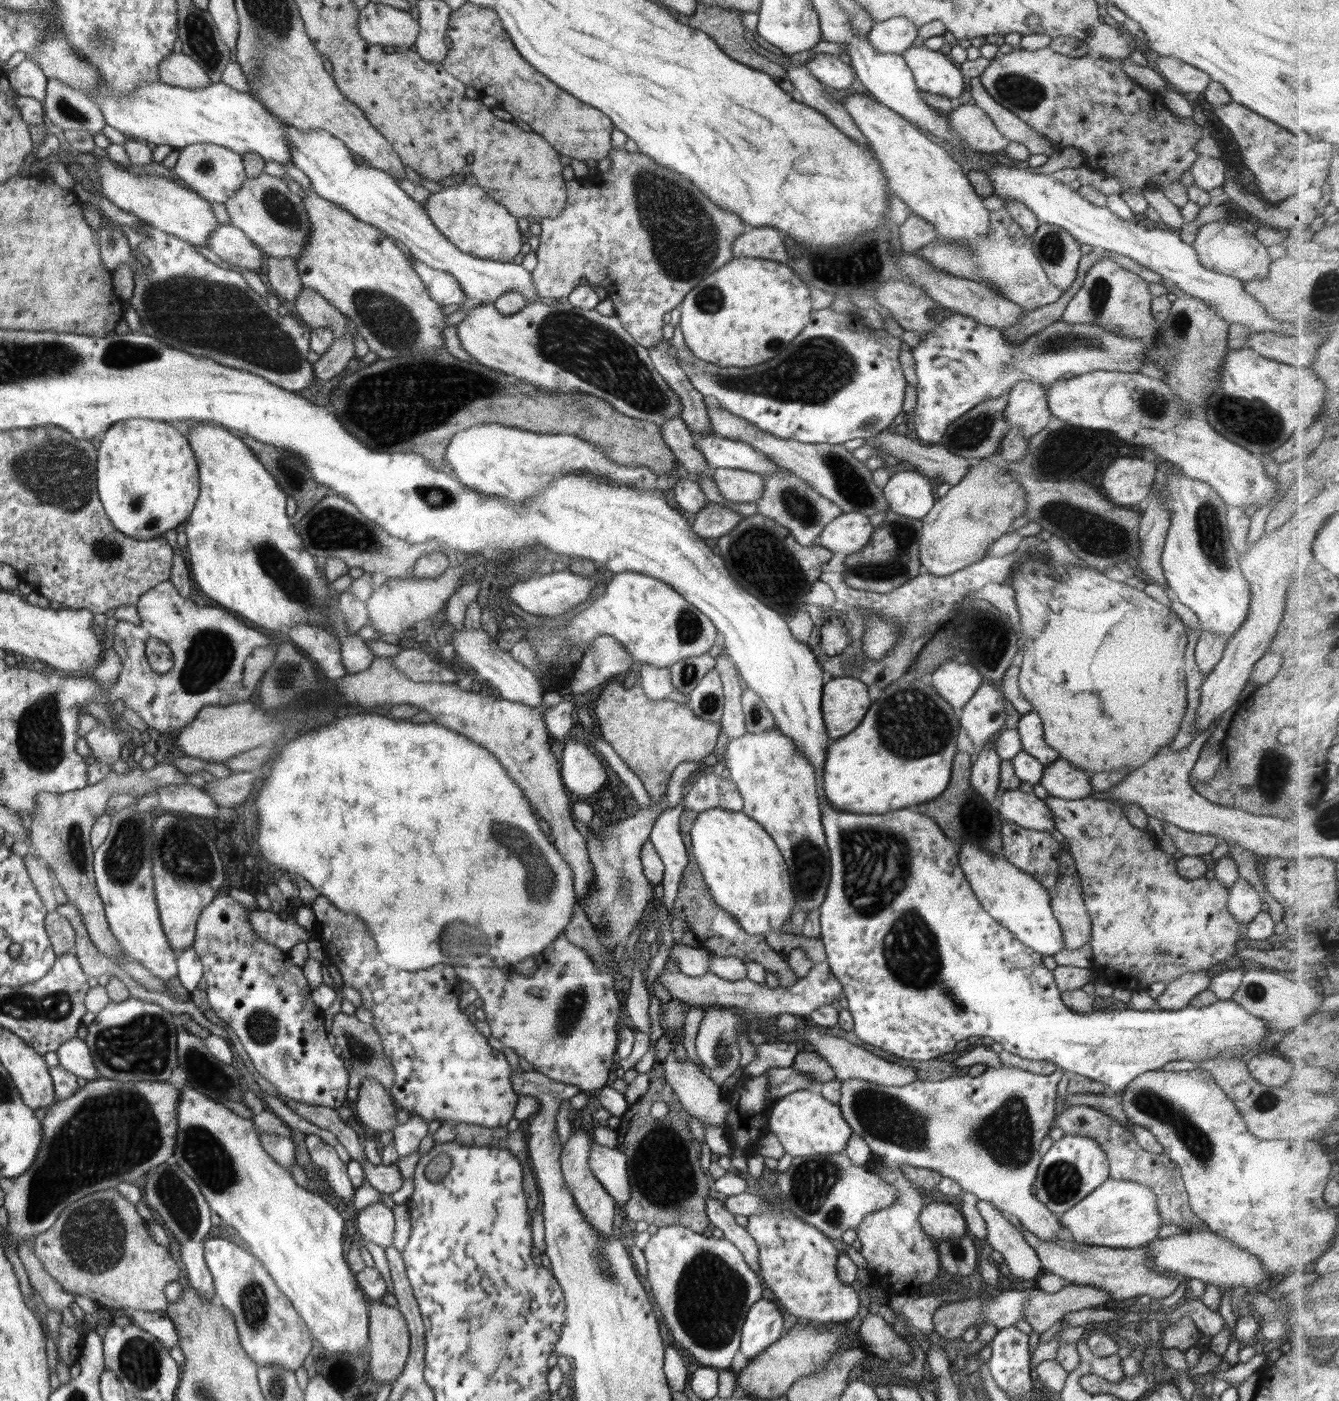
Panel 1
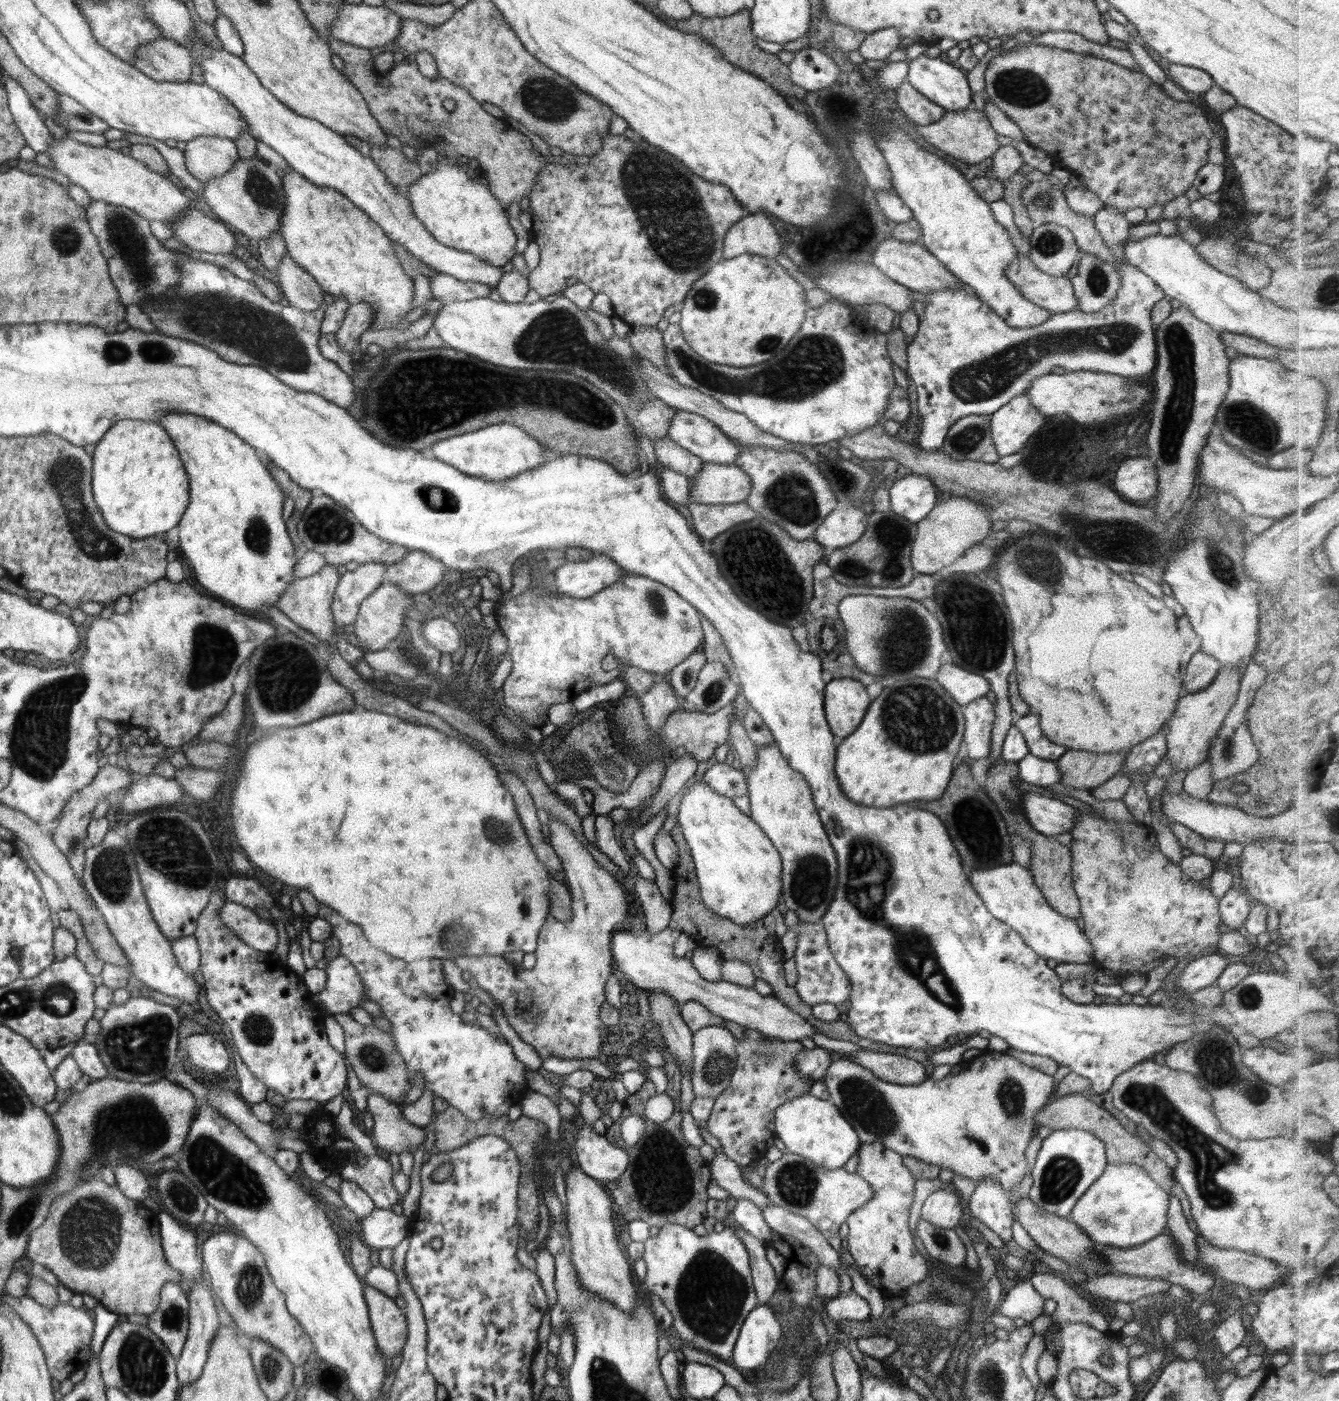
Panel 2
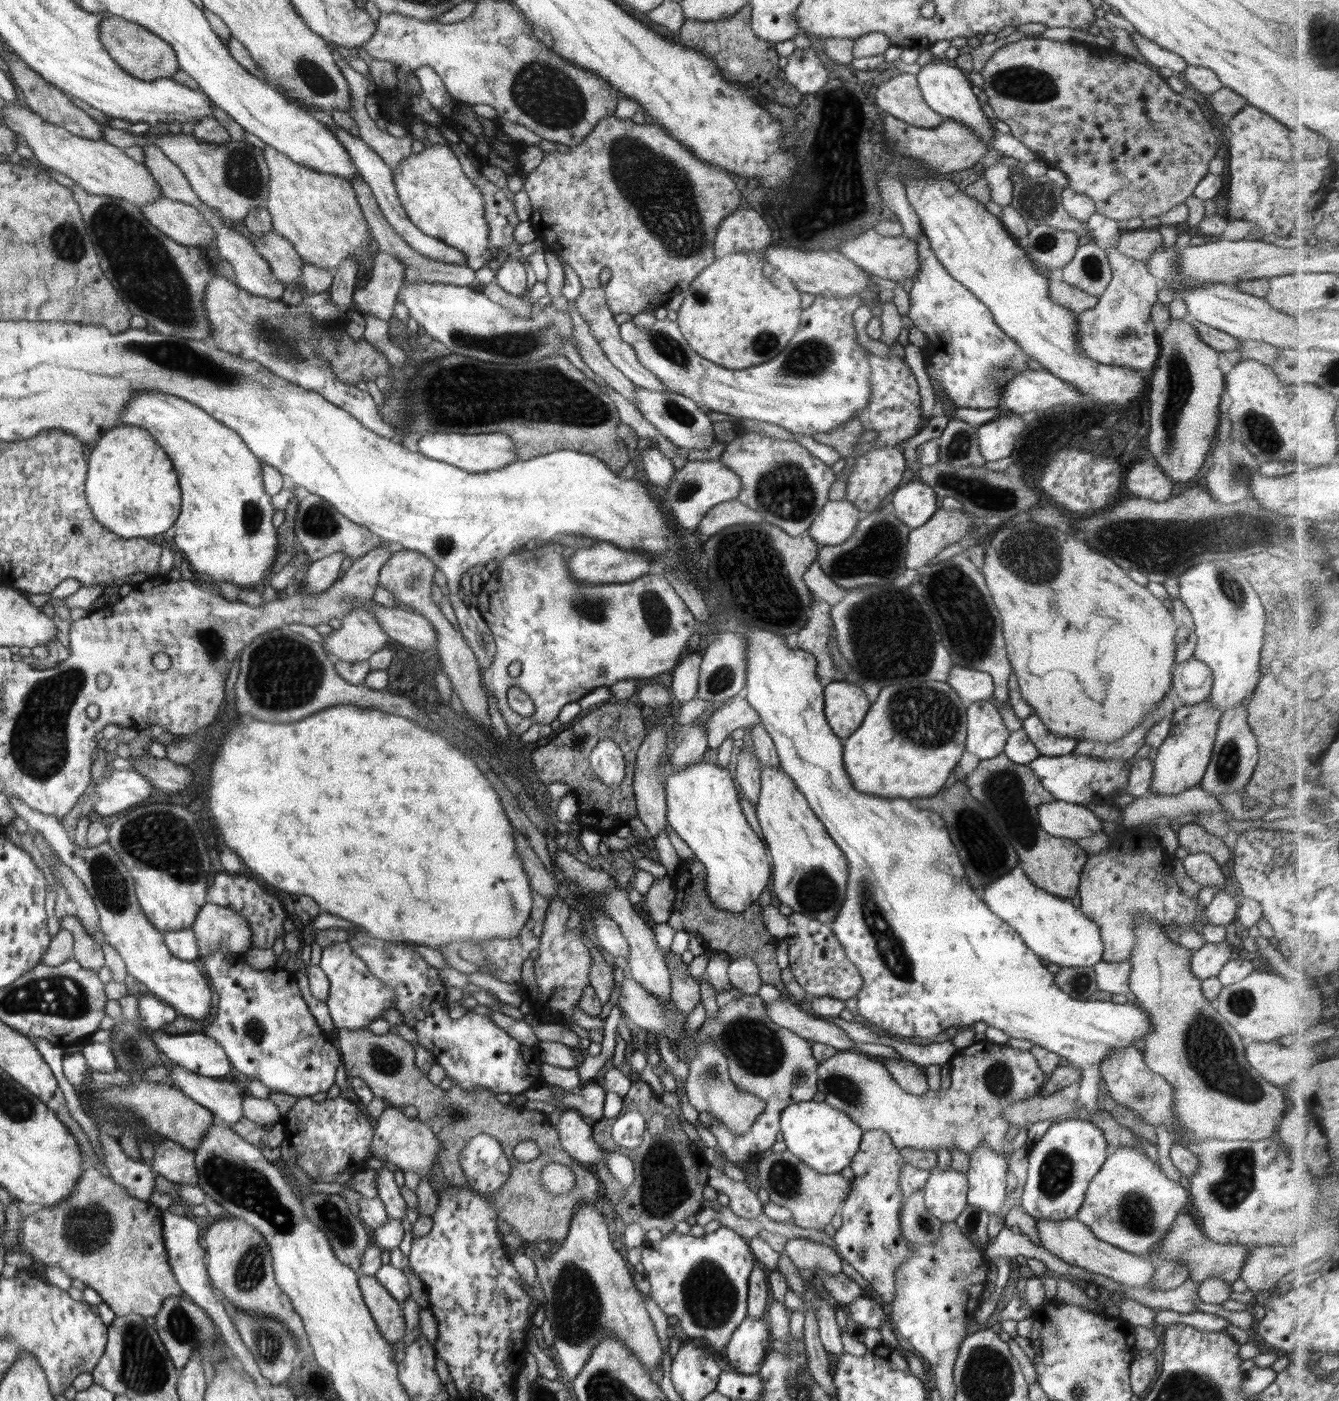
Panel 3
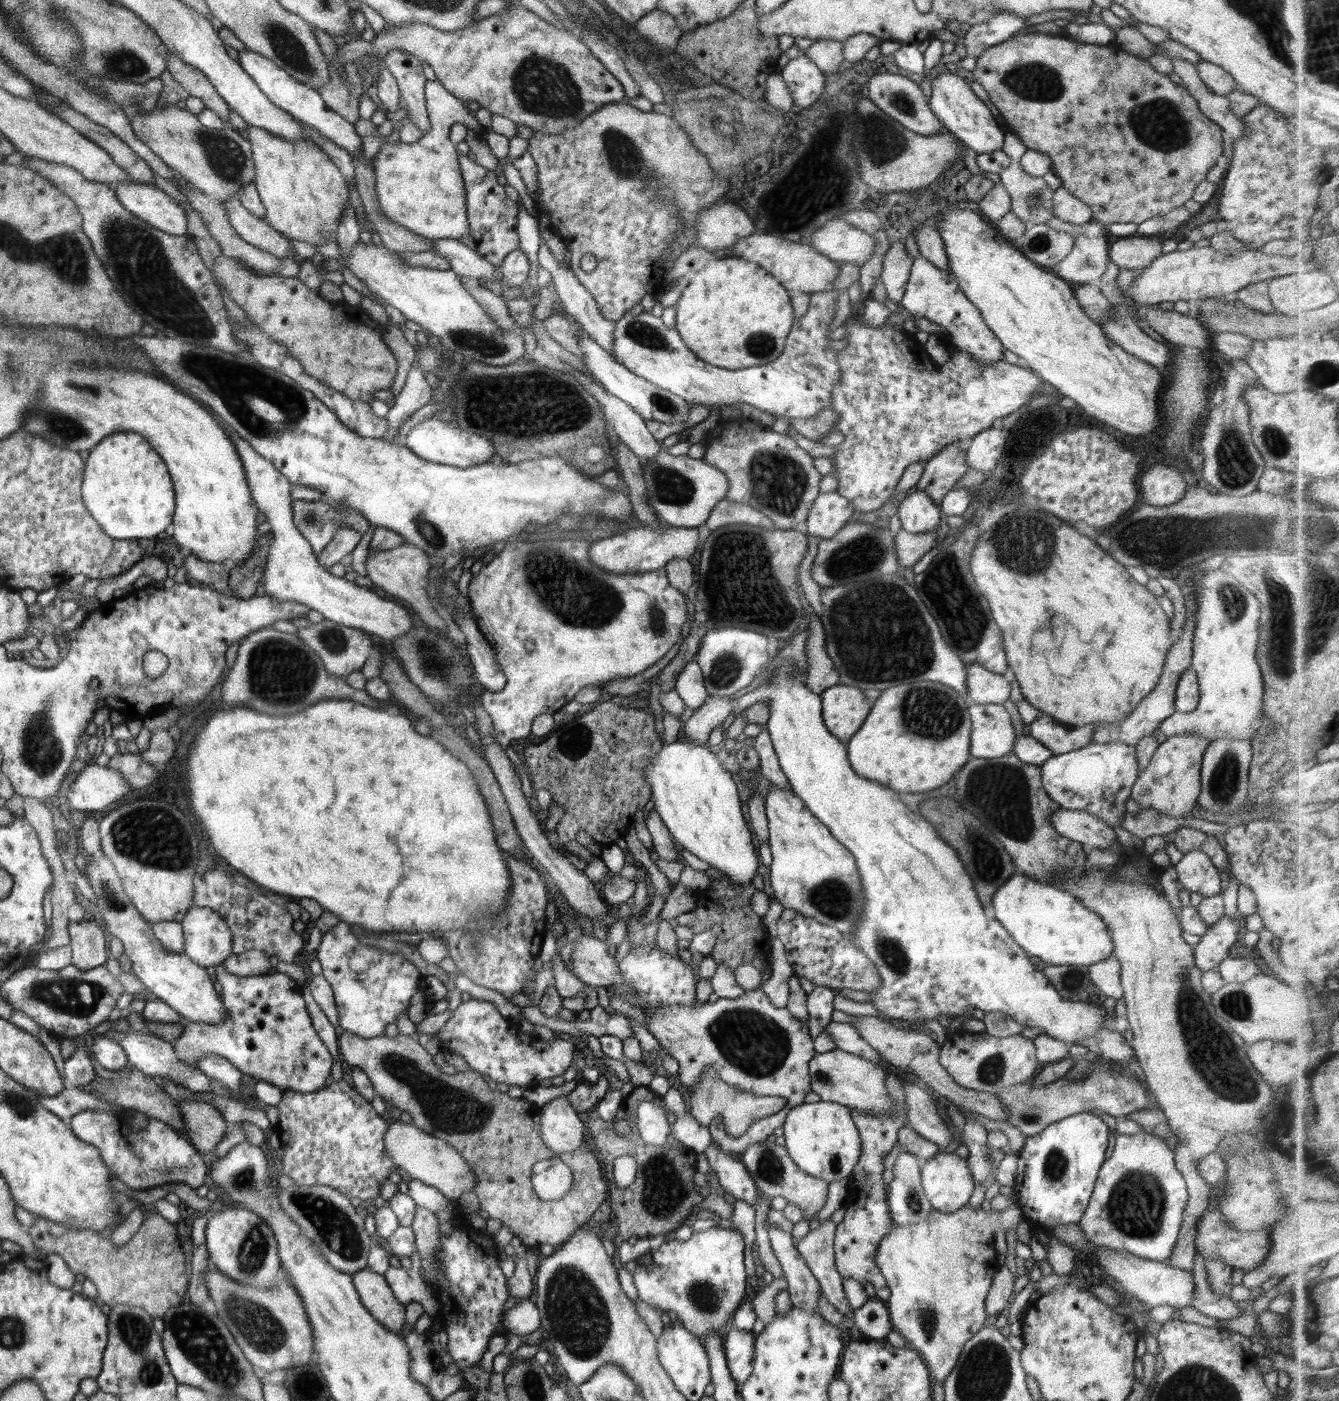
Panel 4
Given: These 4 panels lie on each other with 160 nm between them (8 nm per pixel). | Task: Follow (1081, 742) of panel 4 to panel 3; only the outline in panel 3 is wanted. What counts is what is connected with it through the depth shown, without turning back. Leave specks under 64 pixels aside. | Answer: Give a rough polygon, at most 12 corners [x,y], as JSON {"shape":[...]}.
{"shape":[[1035,714],[1021,728],[1044,756],[1071,754],[1077,738],[1052,734]]}

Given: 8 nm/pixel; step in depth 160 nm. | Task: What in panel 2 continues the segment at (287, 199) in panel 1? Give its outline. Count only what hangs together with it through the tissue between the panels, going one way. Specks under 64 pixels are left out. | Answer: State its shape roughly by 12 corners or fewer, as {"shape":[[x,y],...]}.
{"shape":[[239,158],[204,200],[242,240],[281,230],[280,172]]}

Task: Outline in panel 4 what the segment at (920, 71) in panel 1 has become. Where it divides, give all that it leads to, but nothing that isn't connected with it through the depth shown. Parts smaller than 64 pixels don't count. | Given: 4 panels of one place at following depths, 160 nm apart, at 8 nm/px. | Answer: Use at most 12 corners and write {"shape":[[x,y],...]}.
{"shape":[[957,74],[932,76],[932,112],[967,148],[1003,148],[1005,132]]}

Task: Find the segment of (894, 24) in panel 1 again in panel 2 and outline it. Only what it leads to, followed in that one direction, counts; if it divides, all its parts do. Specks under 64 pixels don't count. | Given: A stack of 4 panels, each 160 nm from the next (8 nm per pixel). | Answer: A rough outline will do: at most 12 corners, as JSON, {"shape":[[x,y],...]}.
{"shape":[[897,28],[867,33],[858,52],[866,60],[887,60],[901,47]]}

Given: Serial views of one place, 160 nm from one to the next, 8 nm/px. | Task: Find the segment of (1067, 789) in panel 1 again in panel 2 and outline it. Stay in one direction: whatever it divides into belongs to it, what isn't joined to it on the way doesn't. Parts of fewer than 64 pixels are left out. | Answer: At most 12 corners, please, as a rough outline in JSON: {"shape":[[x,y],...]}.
{"shape":[[1067,749],[1062,785],[1092,791],[1120,773],[1129,750]]}

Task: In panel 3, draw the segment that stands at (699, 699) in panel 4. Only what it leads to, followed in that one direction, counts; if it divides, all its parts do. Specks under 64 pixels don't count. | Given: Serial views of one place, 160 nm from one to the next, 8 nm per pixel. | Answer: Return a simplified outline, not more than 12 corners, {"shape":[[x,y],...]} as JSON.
{"shape":[[702,651],[673,668],[670,688],[676,703],[697,698]]}

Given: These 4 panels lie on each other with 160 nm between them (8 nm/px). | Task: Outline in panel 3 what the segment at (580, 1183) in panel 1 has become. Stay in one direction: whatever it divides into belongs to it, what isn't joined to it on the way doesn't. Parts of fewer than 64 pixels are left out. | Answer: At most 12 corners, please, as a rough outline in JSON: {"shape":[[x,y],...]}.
{"shape":[[599,1203],[535,1260],[567,1381],[604,1338],[663,1348]]}

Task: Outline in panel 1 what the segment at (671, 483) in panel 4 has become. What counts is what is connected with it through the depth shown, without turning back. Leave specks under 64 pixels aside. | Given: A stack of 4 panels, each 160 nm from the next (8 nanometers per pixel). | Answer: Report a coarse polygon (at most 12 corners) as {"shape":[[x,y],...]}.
{"shape":[[717,468],[712,479],[733,503],[757,502],[762,476]]}

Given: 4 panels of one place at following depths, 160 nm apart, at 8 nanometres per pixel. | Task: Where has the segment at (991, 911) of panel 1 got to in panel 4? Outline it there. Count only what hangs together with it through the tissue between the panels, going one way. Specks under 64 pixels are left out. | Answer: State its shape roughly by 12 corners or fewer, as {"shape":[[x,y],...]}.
{"shape":[[1015,872],[996,920],[1046,964],[1113,954],[1104,920],[1080,900]]}

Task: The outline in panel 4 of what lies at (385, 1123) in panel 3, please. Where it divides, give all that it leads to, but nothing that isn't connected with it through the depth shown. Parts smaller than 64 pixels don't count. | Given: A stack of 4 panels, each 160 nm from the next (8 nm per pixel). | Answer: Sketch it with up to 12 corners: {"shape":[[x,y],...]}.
{"shape":[[390,1119],[384,1146],[406,1178],[461,1200],[475,1174],[445,1140]]}

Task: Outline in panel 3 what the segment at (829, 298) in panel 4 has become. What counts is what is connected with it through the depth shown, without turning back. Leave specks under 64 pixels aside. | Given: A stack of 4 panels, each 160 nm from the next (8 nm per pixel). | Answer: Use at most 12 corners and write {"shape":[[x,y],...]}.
{"shape":[[815,297],[769,362],[701,358],[678,324],[619,326],[638,362],[710,412],[812,437],[870,400],[853,314]]}

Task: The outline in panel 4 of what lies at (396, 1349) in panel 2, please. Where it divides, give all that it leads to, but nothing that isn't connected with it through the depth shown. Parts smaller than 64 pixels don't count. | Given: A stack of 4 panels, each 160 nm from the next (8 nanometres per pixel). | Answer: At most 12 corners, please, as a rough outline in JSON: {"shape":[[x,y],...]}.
{"shape":[[351,1274],[364,1308],[388,1331],[400,1333],[405,1306],[384,1276]]}

